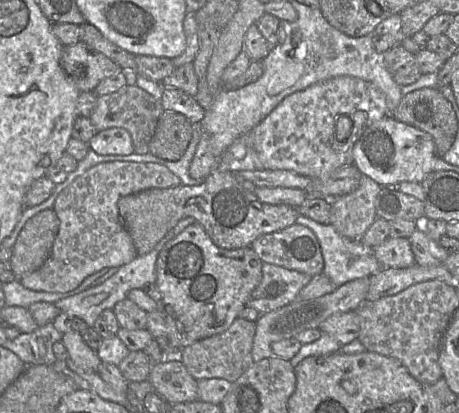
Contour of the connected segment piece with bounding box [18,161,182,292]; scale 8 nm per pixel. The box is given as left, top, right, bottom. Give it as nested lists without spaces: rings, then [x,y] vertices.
[[[115,161],[91,167],[56,198],[53,209],[60,225],[50,256],[40,269],[18,280],[30,290],[68,292],[93,273],[131,262],[137,252],[120,218],[119,199],[143,190],[180,185],[182,183],[177,175],[157,163]]]

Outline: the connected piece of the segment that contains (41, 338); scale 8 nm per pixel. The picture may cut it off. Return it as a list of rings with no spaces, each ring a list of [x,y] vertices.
[[[51,322],[31,333],[21,333],[13,340],[8,339],[3,347],[15,353],[26,365],[53,365],[57,361],[53,345],[62,337],[63,334]]]

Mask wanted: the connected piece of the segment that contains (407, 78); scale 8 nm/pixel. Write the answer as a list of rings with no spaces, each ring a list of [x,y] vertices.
[[[401,44],[389,49],[383,56],[387,71],[399,86],[410,85],[422,76],[415,55]]]

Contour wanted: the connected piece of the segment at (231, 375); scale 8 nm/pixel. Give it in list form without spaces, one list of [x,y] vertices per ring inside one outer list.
[[[237,318],[223,333],[197,341],[182,349],[182,362],[197,380],[222,378],[233,383],[254,362],[252,347],[256,333],[256,322]]]

